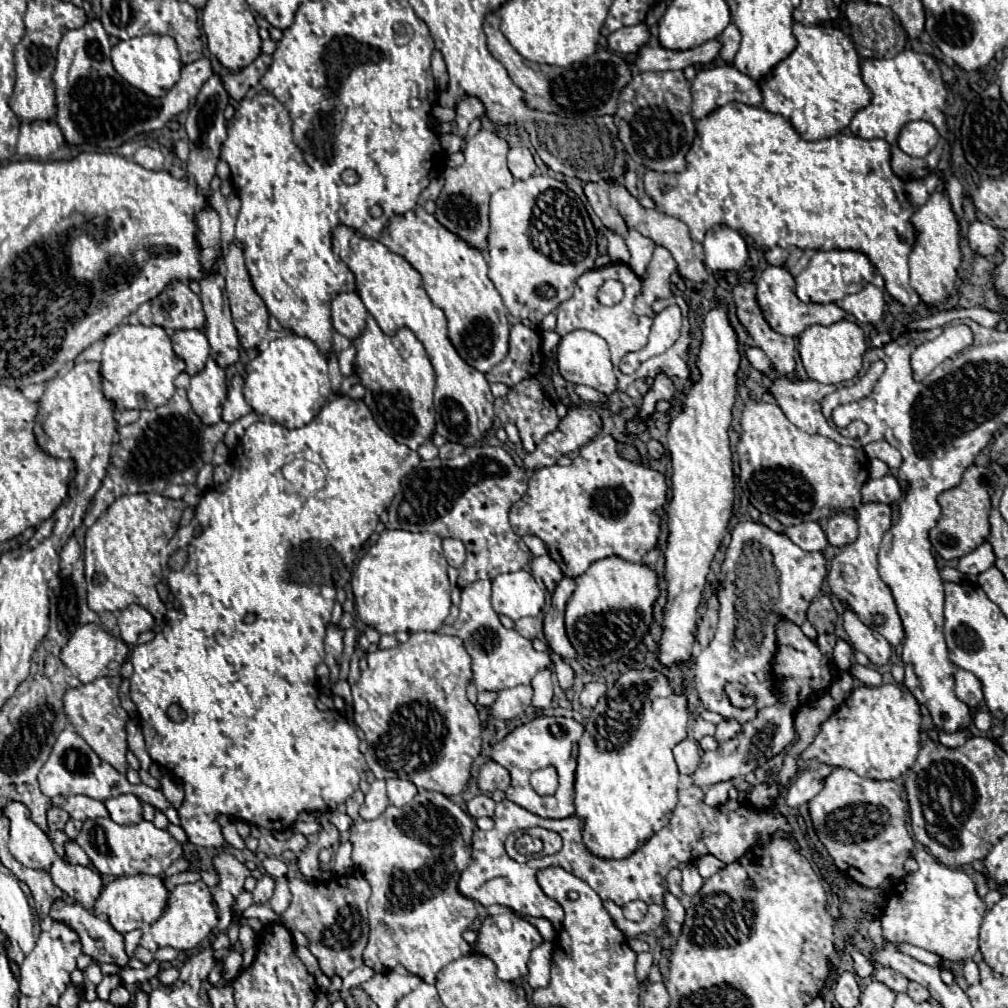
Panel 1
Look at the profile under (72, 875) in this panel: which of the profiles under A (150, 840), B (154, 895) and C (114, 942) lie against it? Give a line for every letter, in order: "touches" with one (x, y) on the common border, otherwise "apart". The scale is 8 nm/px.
A: touches (98, 872)
B: touches (98, 897)
C: touches (83, 906)

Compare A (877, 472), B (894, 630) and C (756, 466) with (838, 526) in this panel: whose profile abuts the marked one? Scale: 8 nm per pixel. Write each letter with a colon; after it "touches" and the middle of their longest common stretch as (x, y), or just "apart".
A: apart
B: touches (856, 537)
C: touches (837, 511)

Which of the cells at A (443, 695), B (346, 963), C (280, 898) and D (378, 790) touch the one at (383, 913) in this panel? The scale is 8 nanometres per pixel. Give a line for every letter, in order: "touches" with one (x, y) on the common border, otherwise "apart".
A: touches (435, 791)
B: touches (367, 913)
C: apart
D: touches (377, 816)

